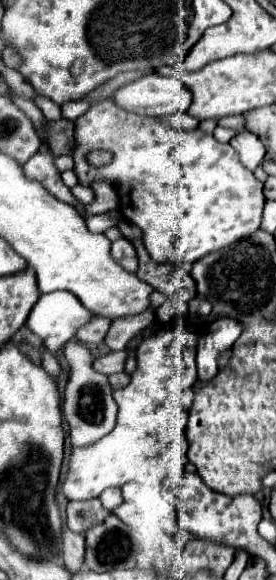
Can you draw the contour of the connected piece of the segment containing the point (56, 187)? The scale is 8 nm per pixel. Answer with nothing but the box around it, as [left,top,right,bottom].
[22,152,80,206]

